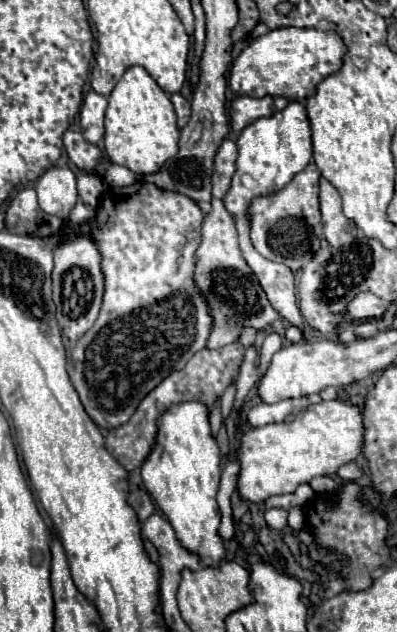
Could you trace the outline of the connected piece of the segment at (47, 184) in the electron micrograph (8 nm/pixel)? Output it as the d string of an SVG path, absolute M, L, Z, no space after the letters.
M52 167L48 169L34 185L38 193L38 205L44 213L56 215L60 219L68 219L70 211L78 201L76 177L68 167Z

